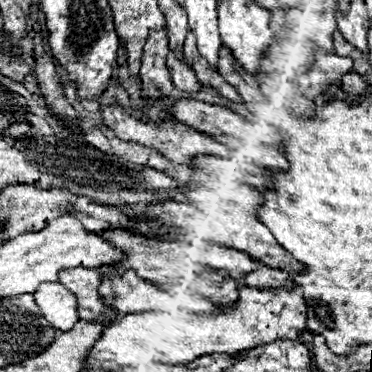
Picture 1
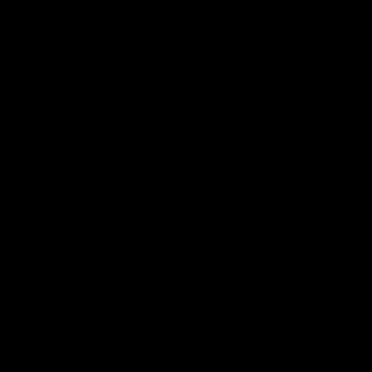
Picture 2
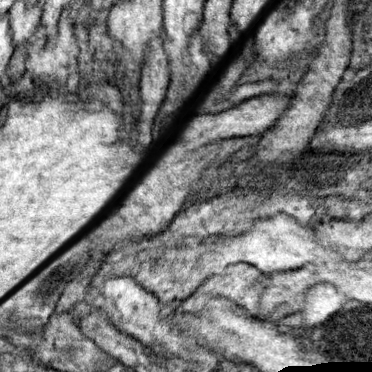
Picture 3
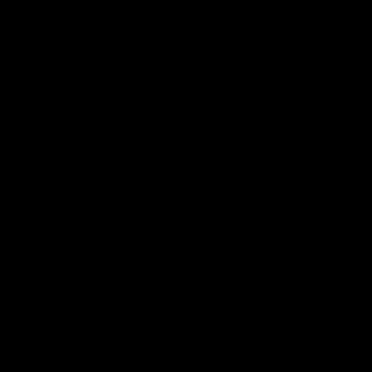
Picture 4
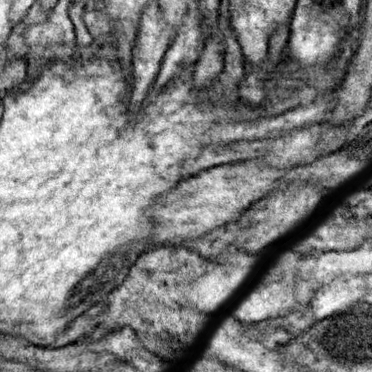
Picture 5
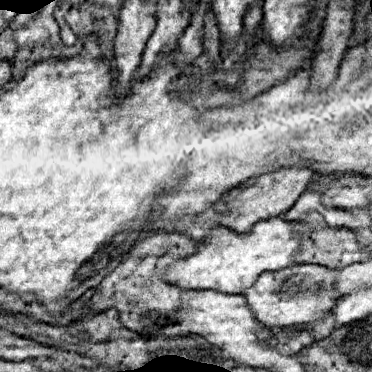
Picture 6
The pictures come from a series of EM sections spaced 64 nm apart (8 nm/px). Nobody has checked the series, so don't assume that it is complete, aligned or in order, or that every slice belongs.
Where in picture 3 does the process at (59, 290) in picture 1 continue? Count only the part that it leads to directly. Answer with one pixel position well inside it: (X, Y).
(327, 298)

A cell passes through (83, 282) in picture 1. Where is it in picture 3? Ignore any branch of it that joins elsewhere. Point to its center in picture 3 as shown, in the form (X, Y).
(283, 300)

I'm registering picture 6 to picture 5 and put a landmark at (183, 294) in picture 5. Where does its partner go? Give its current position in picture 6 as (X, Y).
(173, 274)

